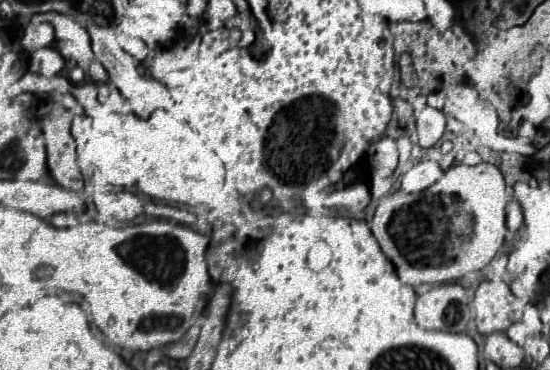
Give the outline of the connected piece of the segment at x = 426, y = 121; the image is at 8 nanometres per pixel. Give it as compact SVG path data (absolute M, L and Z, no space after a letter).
M426 107L418 115L418 143L420 147L428 149L434 147L444 133L444 113L432 107Z

